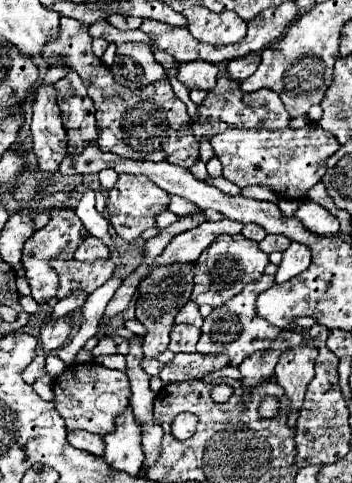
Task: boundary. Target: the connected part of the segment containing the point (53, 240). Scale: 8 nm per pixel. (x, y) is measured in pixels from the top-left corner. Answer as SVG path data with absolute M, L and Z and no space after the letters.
M51 208L49 216L51 216L49 224L45 228L33 232L31 238L25 242L25 248L23 248L23 264L27 266L25 276L29 280L33 300L39 302L39 304L45 304L49 298L53 298L57 294L57 288L59 288L59 276L55 274L55 270L51 270L49 260L51 258L61 258L61 260L73 258L79 242L87 236L87 230L81 224L81 220L77 218L75 210L71 210L71 208Z

